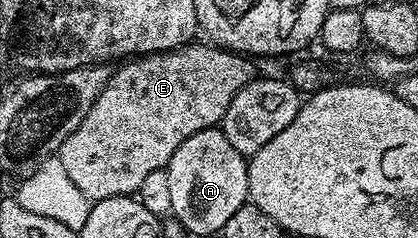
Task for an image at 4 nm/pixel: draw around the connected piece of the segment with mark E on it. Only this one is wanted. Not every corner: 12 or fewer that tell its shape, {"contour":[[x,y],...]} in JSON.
{"contour":[[193,42],[121,63],[58,158],[139,193],[257,75]]}

